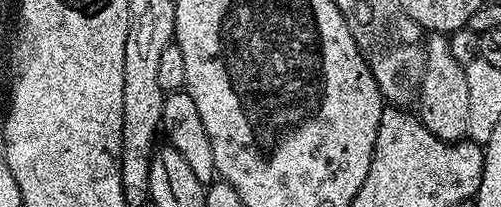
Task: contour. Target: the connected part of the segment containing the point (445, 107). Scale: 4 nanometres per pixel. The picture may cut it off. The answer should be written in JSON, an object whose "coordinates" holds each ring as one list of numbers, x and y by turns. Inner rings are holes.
{"coordinates":[[430,34,425,39,426,66,422,72,422,89,420,103,422,114,420,121,426,125,428,132,445,142,460,142,468,135,468,80,466,68,452,56,450,39,445,34]]}

